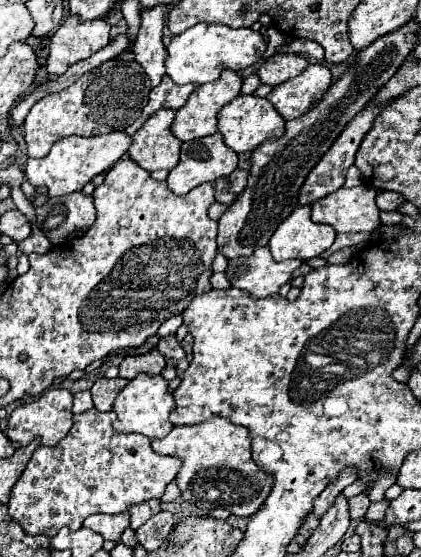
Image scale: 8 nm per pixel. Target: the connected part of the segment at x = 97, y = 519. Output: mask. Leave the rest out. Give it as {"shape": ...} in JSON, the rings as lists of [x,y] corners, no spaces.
{"shape":[[[97,513],[97,515],[91,515],[85,519],[83,523],[85,527],[97,531],[103,535],[103,539],[109,539],[109,541],[119,541],[121,539],[121,533],[123,529],[129,527],[129,513],[117,513],[117,515],[103,515],[103,513]]]}

